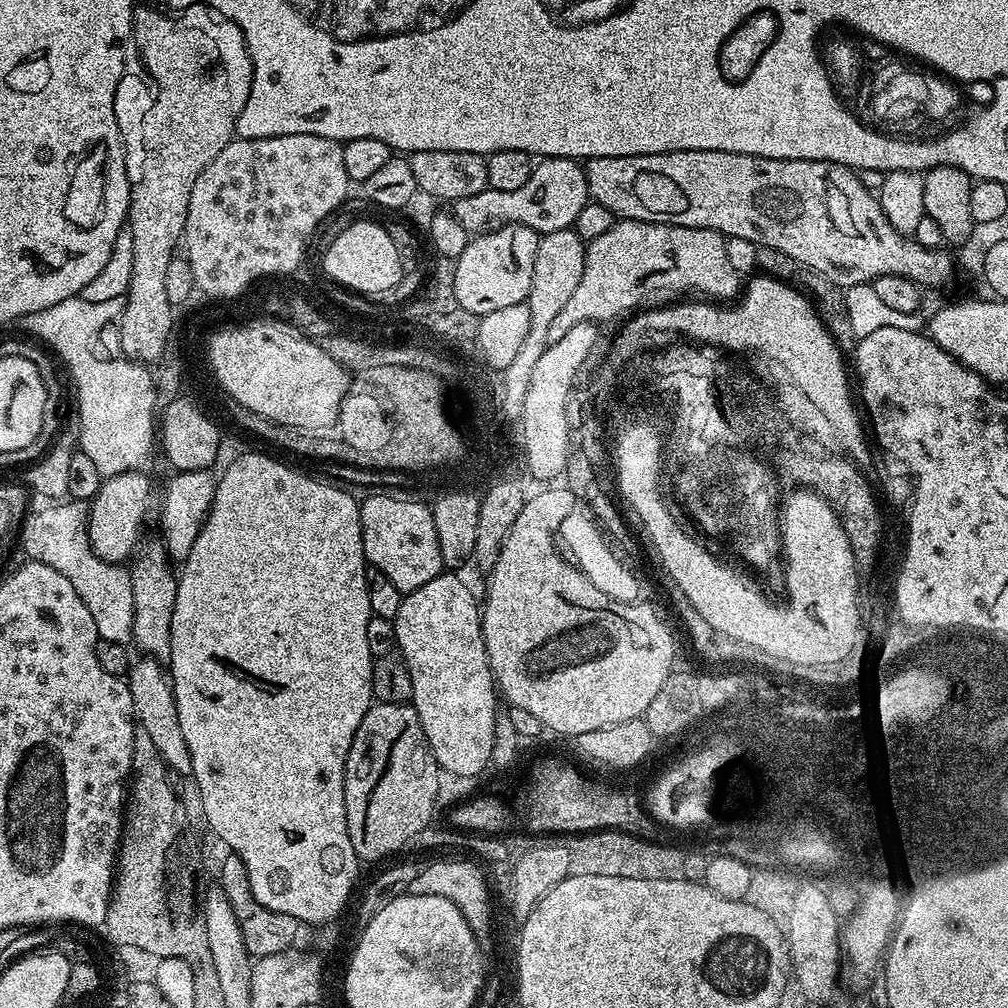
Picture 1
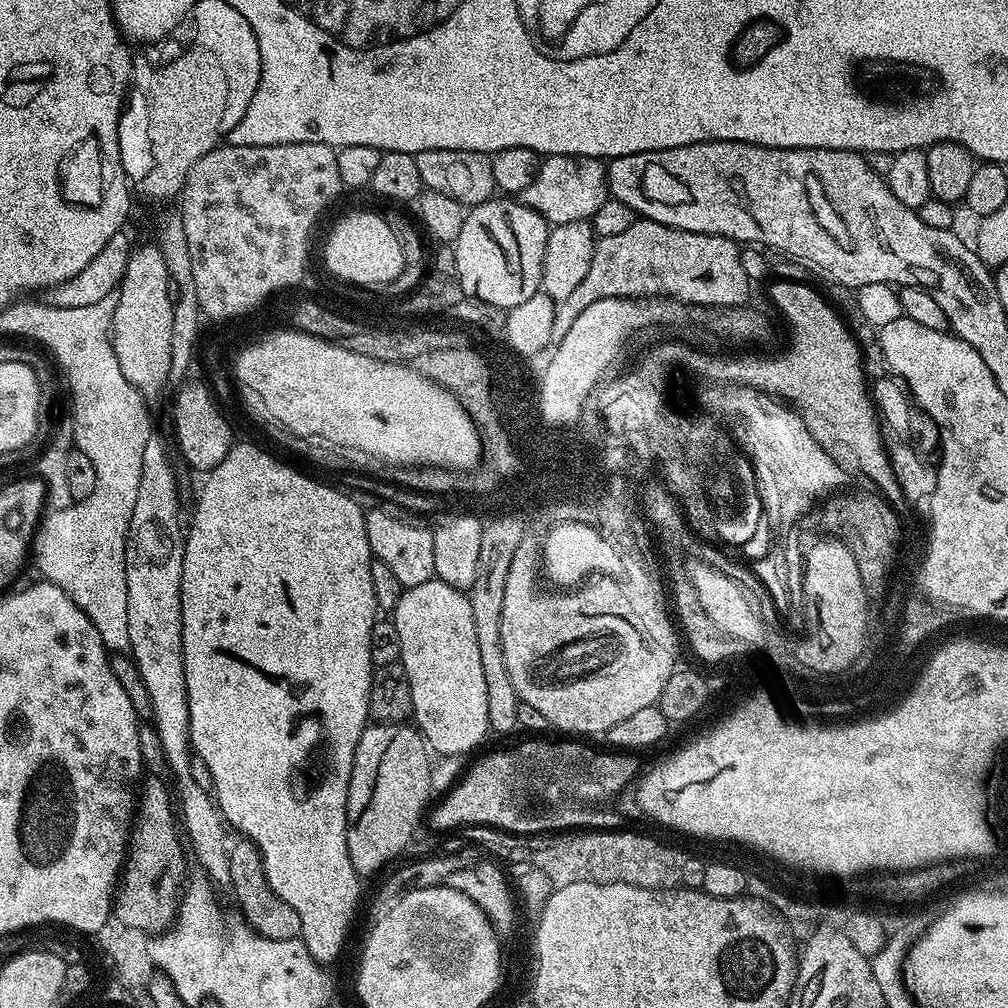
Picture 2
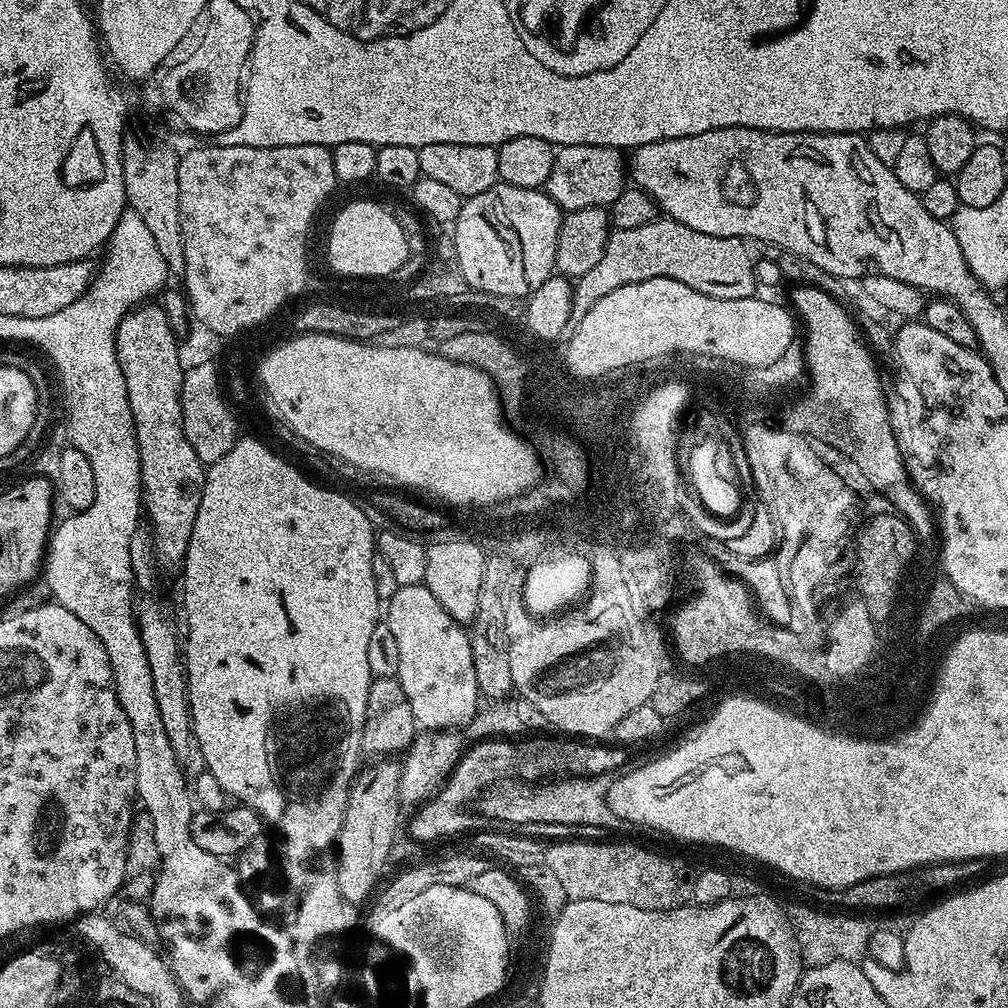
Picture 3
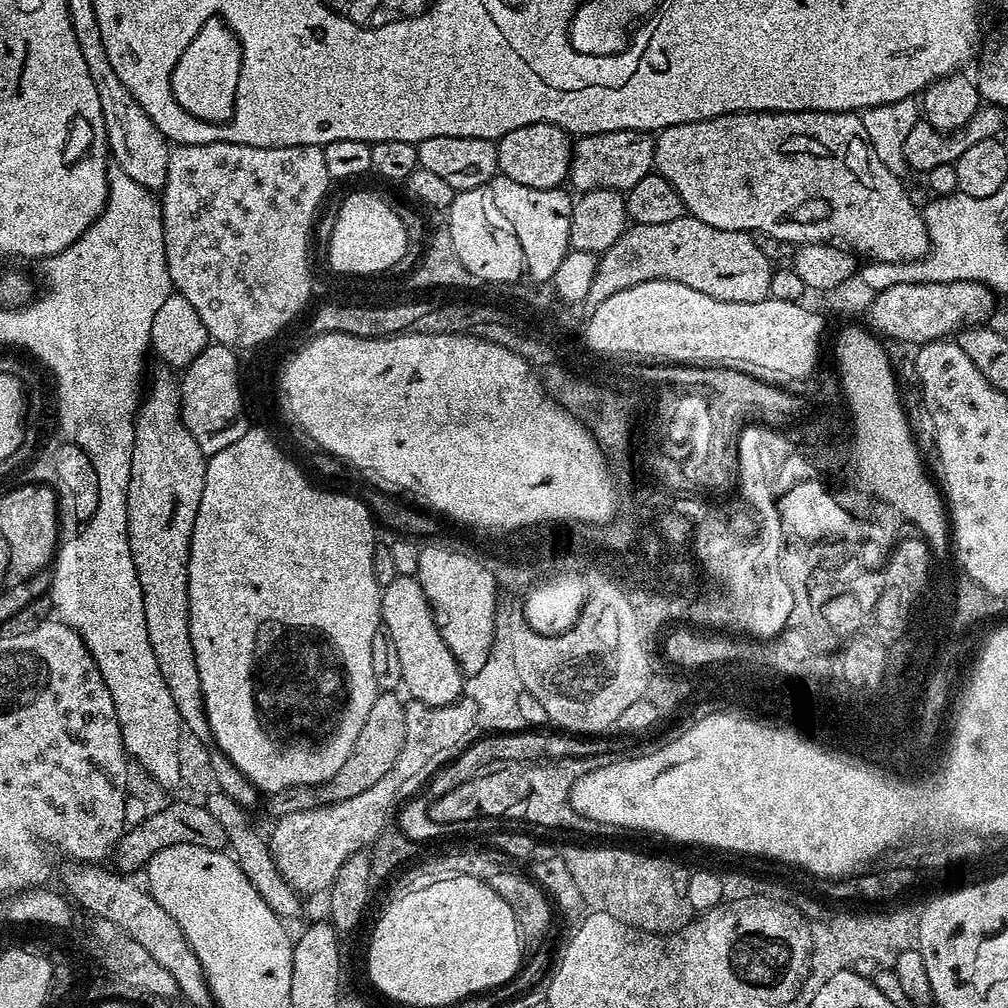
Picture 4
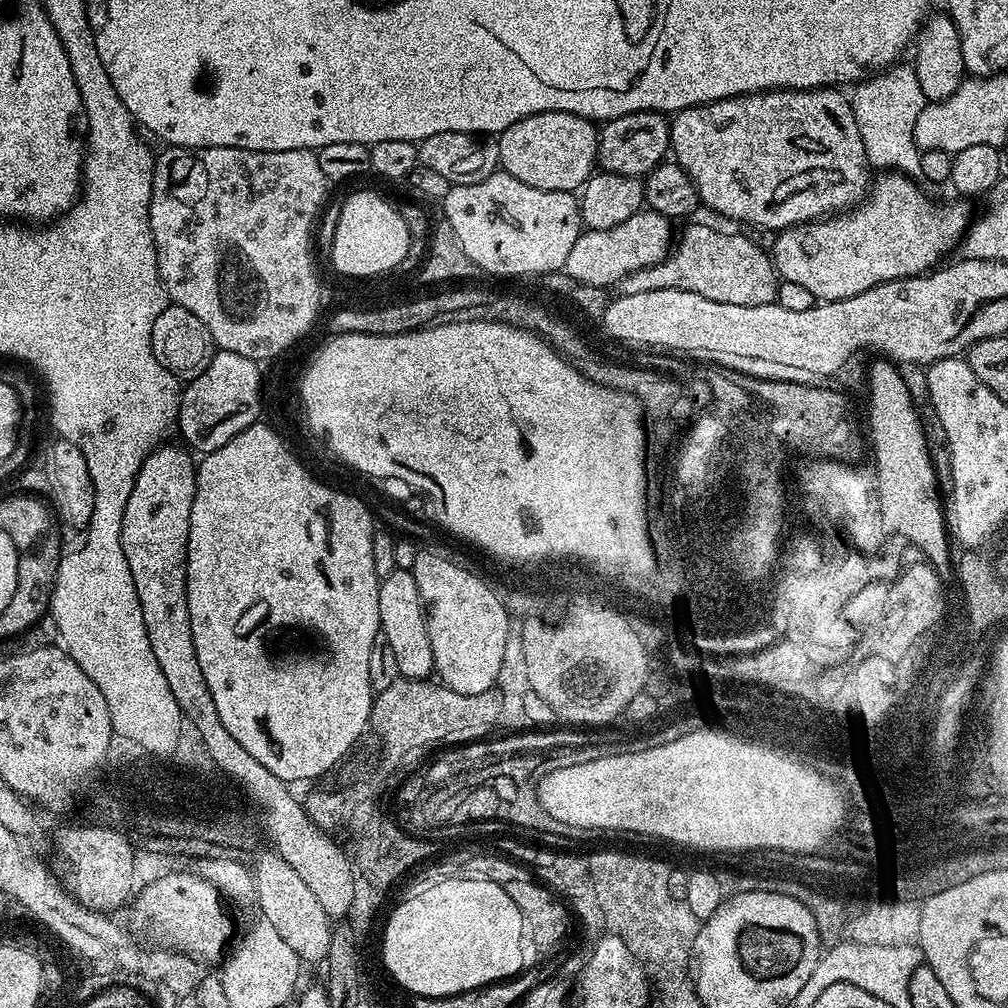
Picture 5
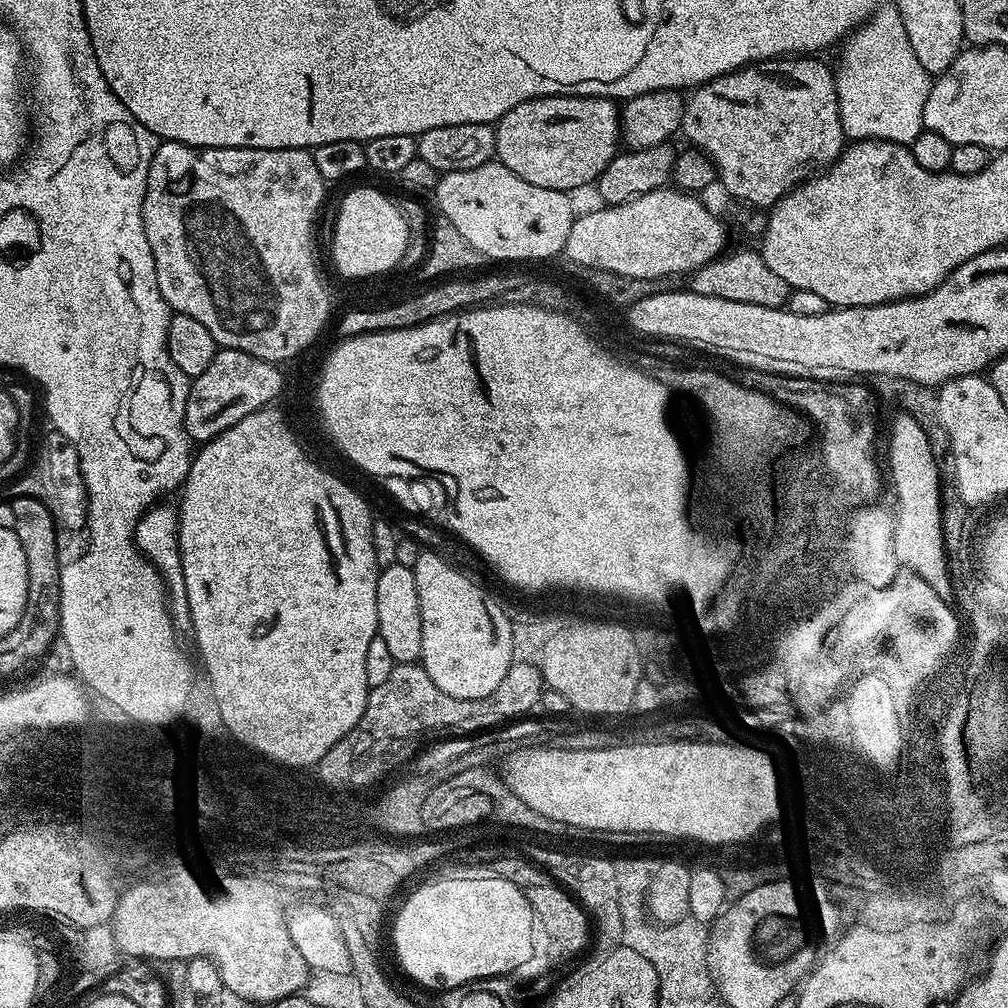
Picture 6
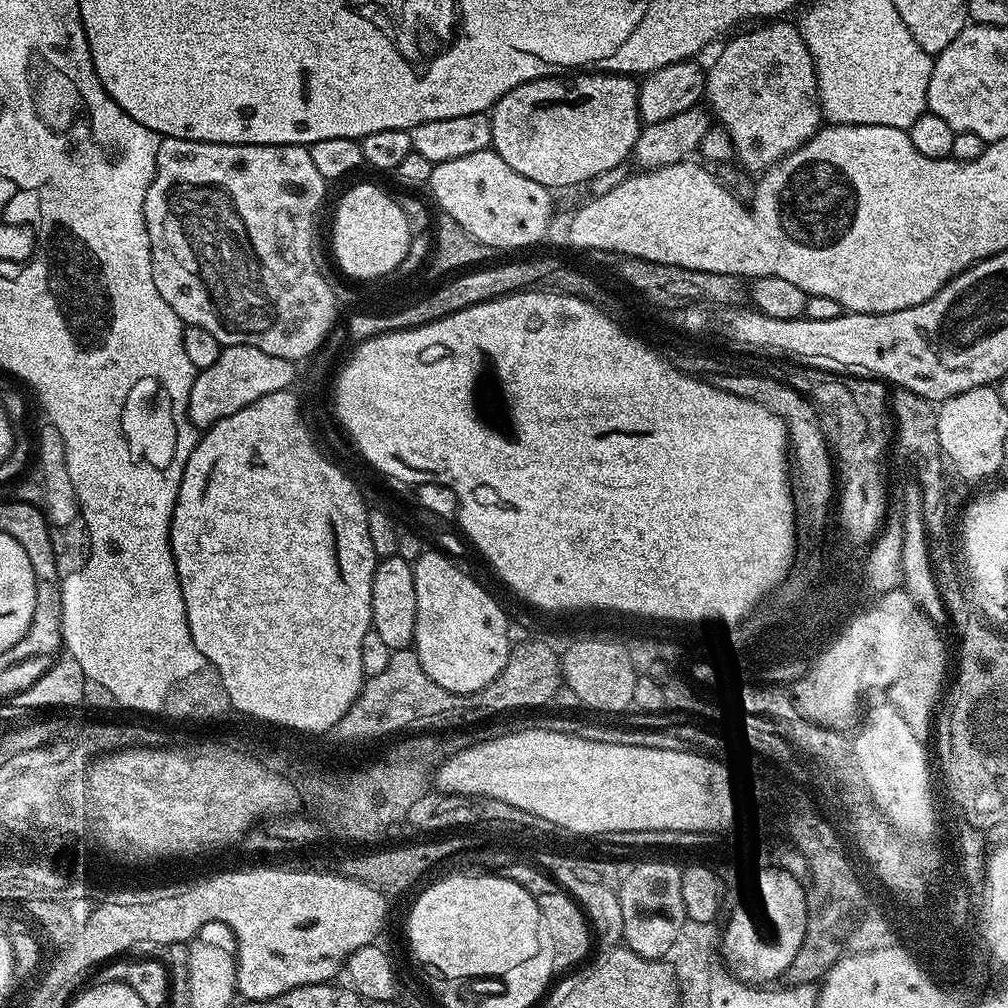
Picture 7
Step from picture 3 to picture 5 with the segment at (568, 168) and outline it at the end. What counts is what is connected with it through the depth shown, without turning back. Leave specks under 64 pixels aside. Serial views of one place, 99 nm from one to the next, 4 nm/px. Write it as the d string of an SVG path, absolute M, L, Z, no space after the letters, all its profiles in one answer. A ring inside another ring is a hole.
M635 112L634 114L622 114L622 118L607 121L599 129L596 142L596 159L603 171L643 178L669 155L671 139L672 126L665 113Z

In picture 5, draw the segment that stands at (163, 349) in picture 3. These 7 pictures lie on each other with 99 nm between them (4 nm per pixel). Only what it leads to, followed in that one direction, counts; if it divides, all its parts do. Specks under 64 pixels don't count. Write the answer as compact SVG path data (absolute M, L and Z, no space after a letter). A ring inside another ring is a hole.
M161 443L145 456L142 466L136 475L134 490L126 498L126 510L122 514L122 554L130 566L134 578L136 596L140 599L140 613L146 626L146 634L159 669L166 675L167 685L174 700L178 702L181 713L192 717L204 710L204 706L215 708L214 698L210 695L209 686L202 675L198 663L197 651L194 649L194 634L190 630L190 606L186 598L186 562L188 561L188 535L190 534L190 506L194 506L196 493L197 465L192 464L193 453L185 450L179 443Z

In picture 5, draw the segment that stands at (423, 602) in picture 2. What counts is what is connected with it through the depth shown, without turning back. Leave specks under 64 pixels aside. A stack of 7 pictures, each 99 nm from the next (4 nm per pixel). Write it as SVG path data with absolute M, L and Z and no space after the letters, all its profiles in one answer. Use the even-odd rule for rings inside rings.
M395 568L388 576L380 581L378 590L378 614L380 615L380 630L390 642L390 650L394 650L394 659L398 662L400 676L406 679L428 680L433 675L434 654L428 637L428 621L424 610L424 604L418 594L418 582L414 582L414 574L406 568Z

